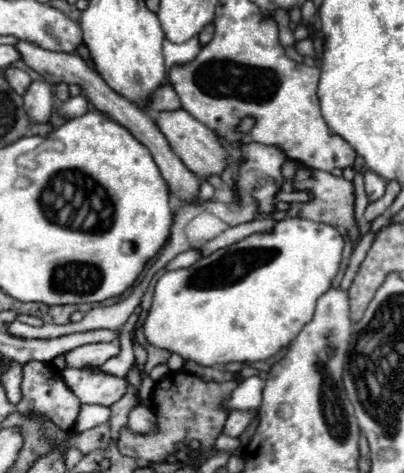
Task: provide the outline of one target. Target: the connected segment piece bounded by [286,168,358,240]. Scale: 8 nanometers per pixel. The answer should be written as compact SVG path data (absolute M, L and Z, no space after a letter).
M300 168L296 174L296 184L298 188L310 190L312 198L306 204L298 204L292 202L290 208L286 210L286 216L300 216L300 218L308 218L314 222L324 222L336 228L346 228L350 232L350 238L356 240L358 238L358 228L354 226L354 184L344 180L342 176L332 176L330 172L320 172L320 170L304 170Z

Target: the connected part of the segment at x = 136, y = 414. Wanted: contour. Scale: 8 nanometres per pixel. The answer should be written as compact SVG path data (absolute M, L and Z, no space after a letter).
M136 406L132 412L130 412L130 422L128 422L128 428L136 434L150 434L150 432L156 432L158 430L158 418L154 414L152 408L144 408L144 406Z

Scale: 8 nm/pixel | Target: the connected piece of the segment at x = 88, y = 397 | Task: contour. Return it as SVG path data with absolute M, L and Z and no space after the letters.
M64 368L62 378L68 388L78 396L82 404L98 404L98 406L112 406L118 402L126 392L126 378L116 378L108 374L94 374L90 370L78 368Z

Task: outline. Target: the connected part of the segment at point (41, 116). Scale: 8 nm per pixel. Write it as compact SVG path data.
M34 80L22 98L24 98L26 112L28 116L32 116L32 120L36 122L50 120L50 114L54 108L54 94L52 94L50 84L46 84L44 80Z

